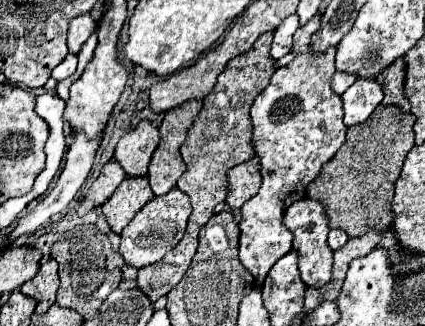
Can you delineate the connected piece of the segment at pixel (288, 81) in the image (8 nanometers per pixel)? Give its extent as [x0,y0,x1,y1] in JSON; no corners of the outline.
[240,48,346,286]

